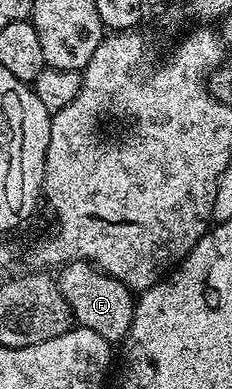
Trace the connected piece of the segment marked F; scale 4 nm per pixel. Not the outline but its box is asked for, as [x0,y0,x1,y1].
[57,259,136,342]

